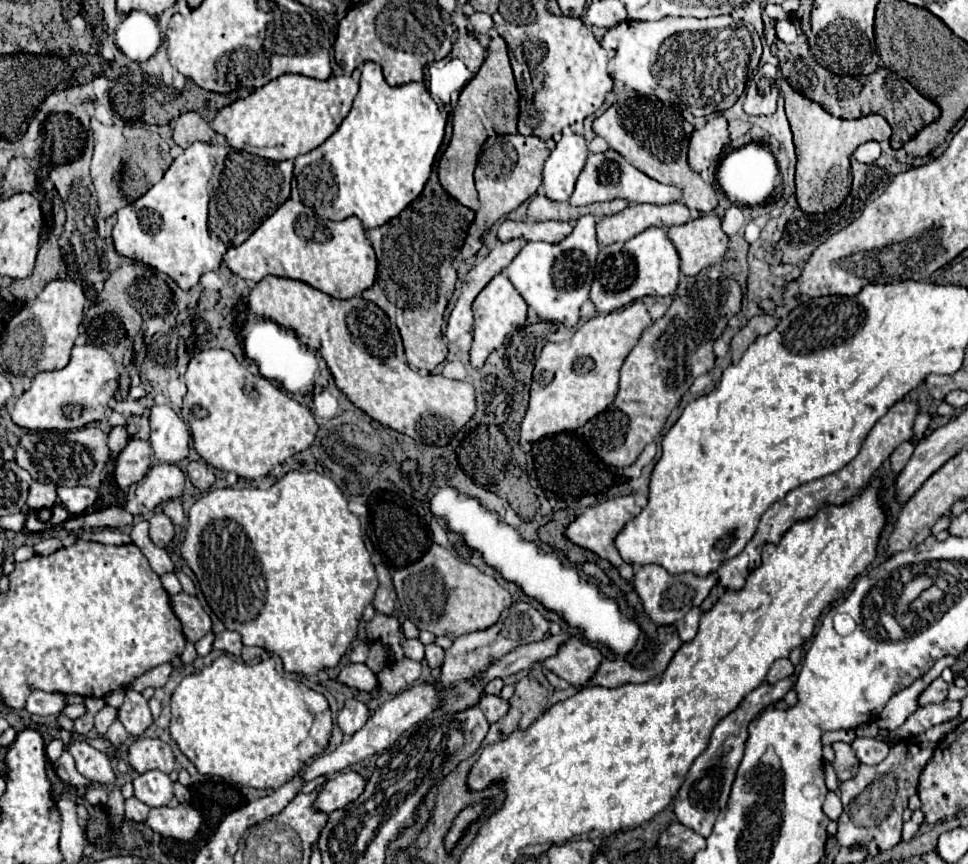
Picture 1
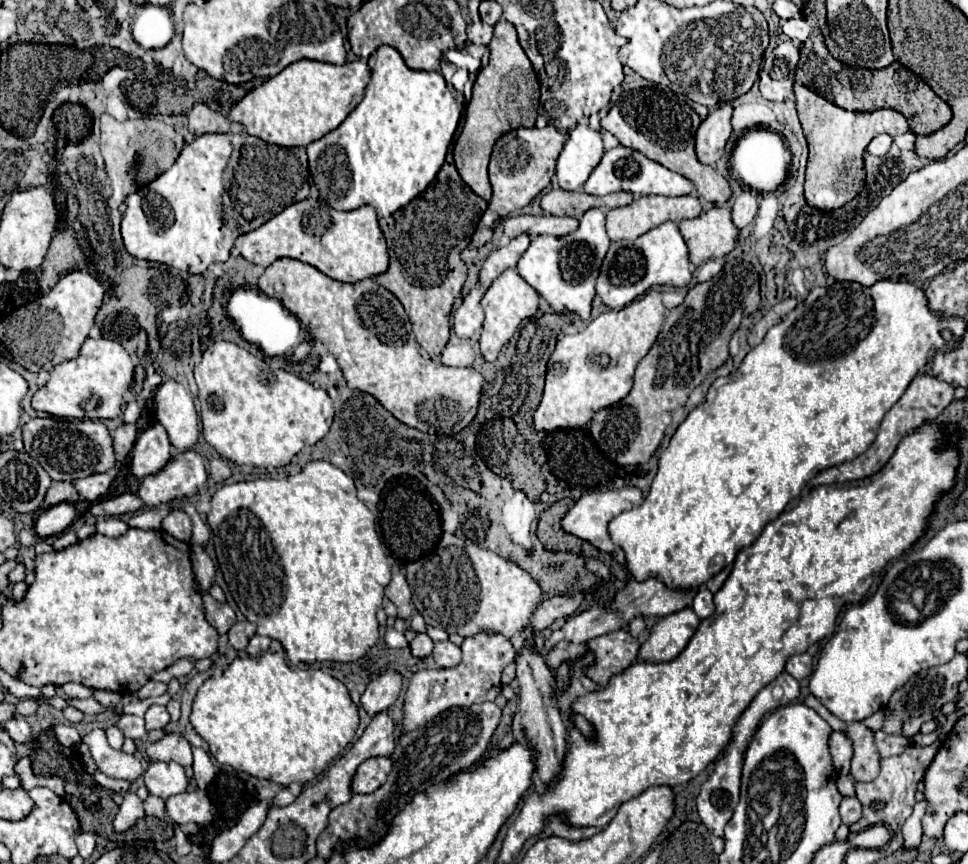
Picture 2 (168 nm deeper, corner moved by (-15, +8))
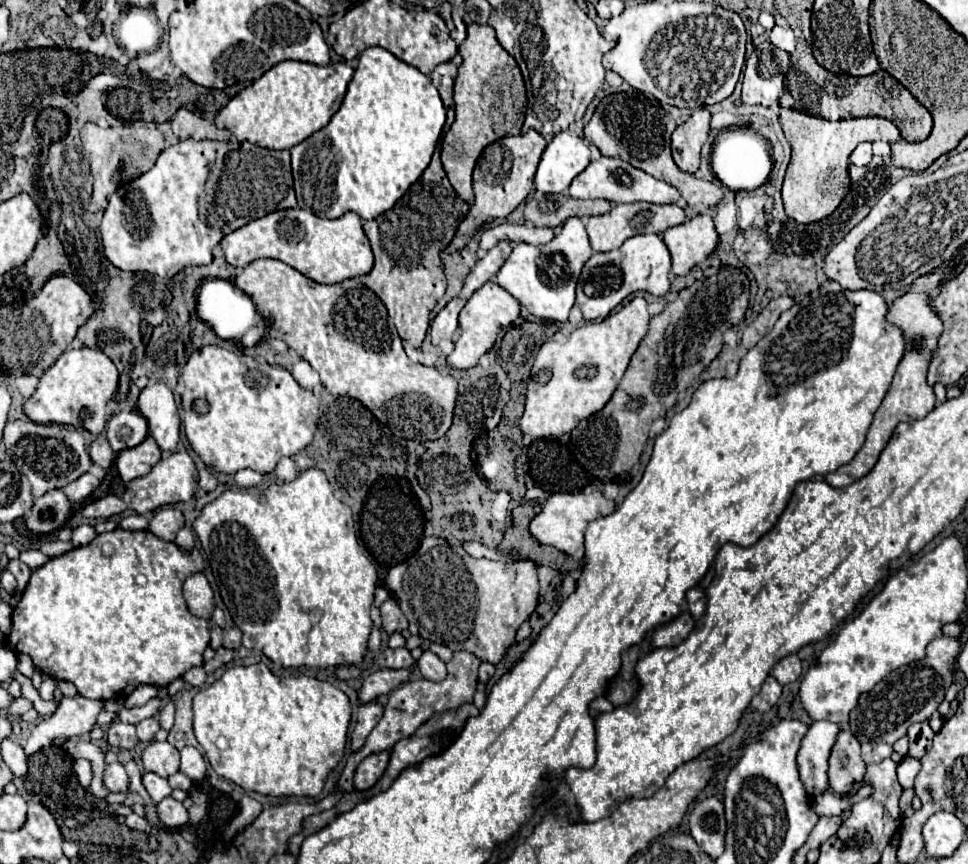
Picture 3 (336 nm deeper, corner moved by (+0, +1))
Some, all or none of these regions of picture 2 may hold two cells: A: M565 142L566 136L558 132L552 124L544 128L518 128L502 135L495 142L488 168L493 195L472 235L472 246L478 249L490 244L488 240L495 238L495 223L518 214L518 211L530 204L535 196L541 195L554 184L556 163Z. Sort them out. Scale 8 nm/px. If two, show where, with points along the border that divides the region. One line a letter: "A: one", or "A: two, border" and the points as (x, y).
A: one

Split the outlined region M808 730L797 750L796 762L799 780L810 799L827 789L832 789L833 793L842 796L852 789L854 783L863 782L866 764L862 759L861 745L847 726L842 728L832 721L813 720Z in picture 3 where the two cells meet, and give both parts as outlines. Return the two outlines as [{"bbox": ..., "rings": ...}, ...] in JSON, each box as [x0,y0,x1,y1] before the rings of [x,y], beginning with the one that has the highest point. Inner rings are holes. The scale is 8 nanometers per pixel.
[{"bbox":[797,720,842,799],"rings":[[[813,720],[797,750],[799,780],[810,799],[829,789],[829,756],[842,727],[827,720]]]},{"bbox":[829,728,866,796],"rings":[[[841,728],[829,756],[829,789],[842,796],[848,793],[854,783],[863,782],[866,764],[863,762],[858,739],[848,730]]]}]

